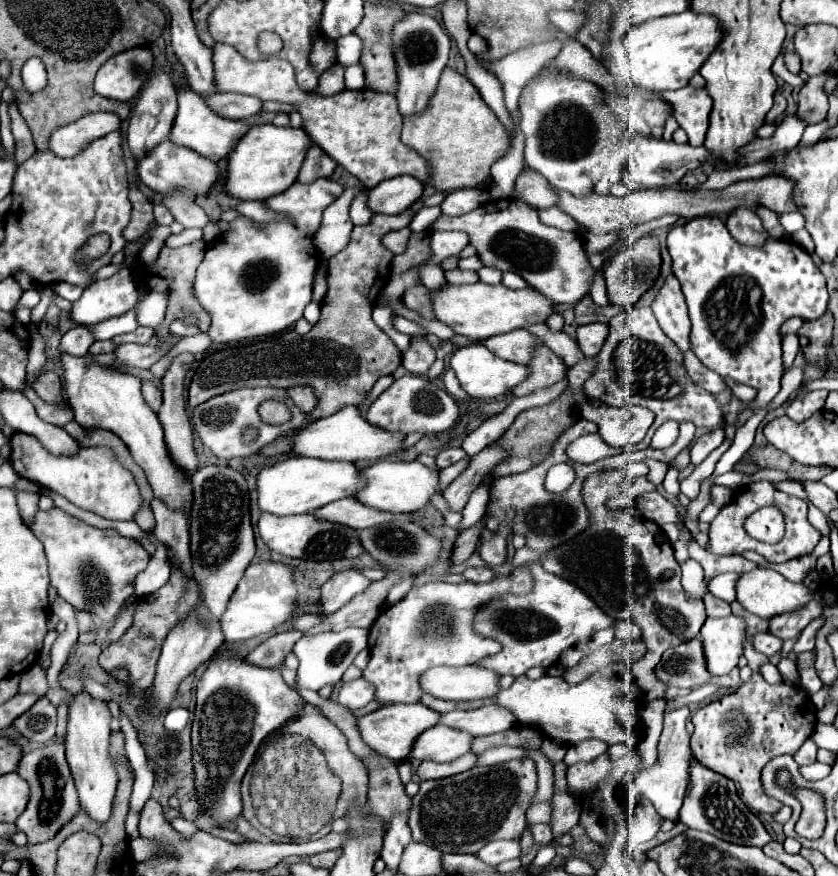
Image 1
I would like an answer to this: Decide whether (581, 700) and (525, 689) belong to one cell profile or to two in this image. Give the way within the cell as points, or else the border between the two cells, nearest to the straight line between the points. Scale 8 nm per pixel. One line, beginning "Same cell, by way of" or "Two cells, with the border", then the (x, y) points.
Same cell, by way of (553, 700)

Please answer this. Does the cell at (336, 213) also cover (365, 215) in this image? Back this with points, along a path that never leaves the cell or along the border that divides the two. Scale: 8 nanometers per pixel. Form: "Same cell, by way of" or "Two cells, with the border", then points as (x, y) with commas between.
Two cells, with the border (354, 226), (349, 216), (349, 208), (351, 202), (353, 201), (353, 198), (355, 198), (355, 196), (362, 189)

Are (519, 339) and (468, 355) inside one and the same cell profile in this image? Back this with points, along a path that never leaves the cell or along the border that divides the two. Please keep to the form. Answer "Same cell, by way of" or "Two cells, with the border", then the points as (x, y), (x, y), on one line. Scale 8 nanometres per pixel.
Two cells, with the border (482, 342), (492, 353), (495, 353), (495, 356), (500, 356), (503, 360), (508, 360), (509, 362), (515, 362), (515, 364), (527, 365)

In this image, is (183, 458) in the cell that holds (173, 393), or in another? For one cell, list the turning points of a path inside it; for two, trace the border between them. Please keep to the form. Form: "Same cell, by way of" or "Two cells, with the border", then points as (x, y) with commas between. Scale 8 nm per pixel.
Same cell, by way of (179, 426)

